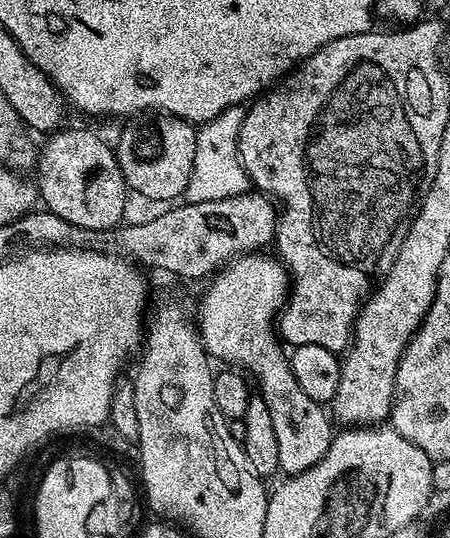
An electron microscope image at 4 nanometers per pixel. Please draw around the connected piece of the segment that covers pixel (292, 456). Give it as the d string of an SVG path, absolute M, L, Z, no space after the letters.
M248 252L214 273L198 312L196 308L196 327L203 346L215 361L223 360L223 365L237 366L258 379L257 391L268 410L272 410L272 426L276 426L279 469L293 474L316 466L324 458L332 439L332 420L323 405L312 402L300 390L300 382L292 374L287 349L276 331L276 321L288 299L288 273L277 255L262 255L266 254Z

